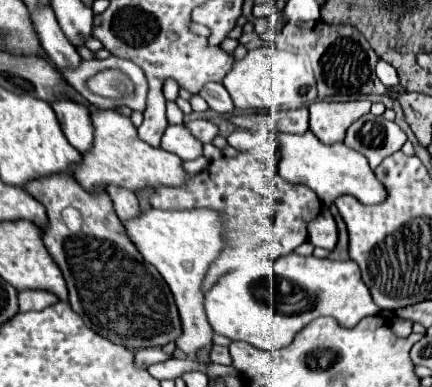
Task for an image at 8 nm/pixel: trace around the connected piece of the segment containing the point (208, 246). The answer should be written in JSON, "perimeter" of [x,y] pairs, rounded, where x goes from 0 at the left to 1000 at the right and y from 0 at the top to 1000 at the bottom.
{"perimeter":[[[347,540],[347,545],[329,550],[324,566],[310,566],[306,576],[287,581],[296,612],[315,628],[315,638],[329,654],[329,664],[366,695],[366,705],[380,716],[380,726],[389,731],[394,752],[403,757],[403,773],[407,773],[407,788],[412,788],[412,804],[417,804],[417,824],[421,824],[421,845],[426,845],[417,876],[407,881],[407,897],[417,907],[426,907],[431,922],[454,922],[468,902],[495,891],[495,866],[500,860],[491,855],[486,835],[472,824],[468,731],[472,731],[472,716],[477,716],[486,685],[509,664],[509,654],[528,633],[528,587],[523,587],[519,571],[523,571],[519,556],[509,545],[495,545],[495,540],[444,540],[444,545]]]}

